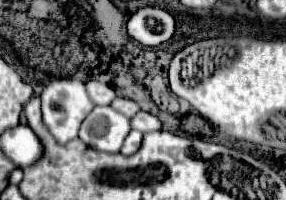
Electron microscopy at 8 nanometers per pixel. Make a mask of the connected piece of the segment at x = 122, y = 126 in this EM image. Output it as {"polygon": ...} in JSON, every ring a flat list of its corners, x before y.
{"polygon":[[95,106,83,120,79,138,95,150,119,152,127,132,131,130,129,118,111,106]]}

